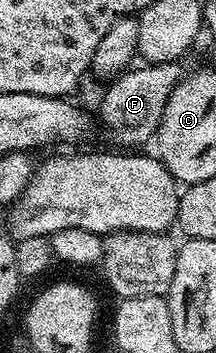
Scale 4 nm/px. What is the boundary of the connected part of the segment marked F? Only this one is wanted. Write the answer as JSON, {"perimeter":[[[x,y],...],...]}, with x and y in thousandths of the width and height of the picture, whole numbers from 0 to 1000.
{"perimeter":[[[671,178],[667,193],[597,190],[495,241],[481,275],[463,283],[463,340],[523,397],[523,411],[574,425],[611,425],[625,408],[667,408],[718,388],[731,357],[750,346],[750,312],[769,312],[769,289],[787,289],[787,266],[806,244],[843,221],[838,184]]]}

